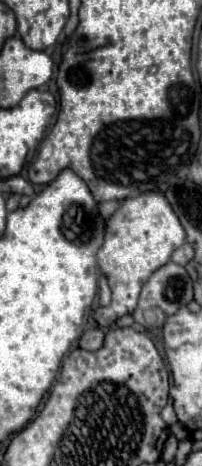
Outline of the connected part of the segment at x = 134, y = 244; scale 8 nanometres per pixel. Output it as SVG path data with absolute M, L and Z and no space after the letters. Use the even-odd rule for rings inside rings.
M146 192L122 202L122 206L106 220L104 244L98 250L100 272L108 278L112 288L110 306L98 306L94 312L94 320L100 328L110 328L120 316L134 312L144 282L152 276L154 270L170 260L172 252L180 248L184 240L184 228L162 194Z

